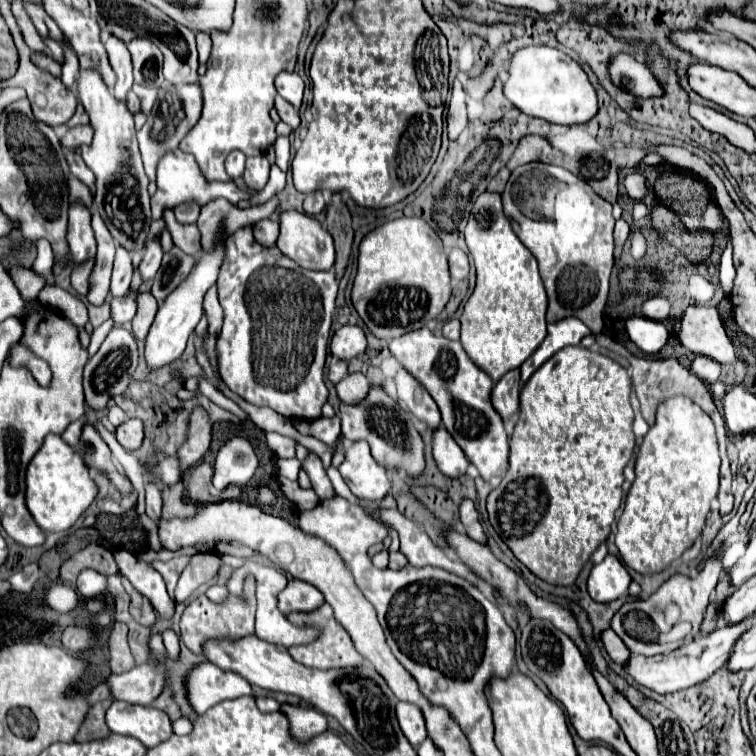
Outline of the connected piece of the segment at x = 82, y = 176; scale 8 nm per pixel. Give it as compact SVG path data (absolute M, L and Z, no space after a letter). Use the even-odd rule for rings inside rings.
M71 152L71 154L67 154L67 164L69 164L71 174L77 176L83 184L87 184L89 190L91 190L91 194L95 196L95 176L93 176L93 172L85 166L85 162L83 162L81 156L79 156L79 152Z

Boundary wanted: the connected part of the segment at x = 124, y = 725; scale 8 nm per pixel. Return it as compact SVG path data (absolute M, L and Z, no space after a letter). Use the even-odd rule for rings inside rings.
M123 702L111 704L111 708L107 710L107 726L115 734L125 734L125 736L137 738L147 748L157 746L161 740L167 740L173 734L171 732L171 720L161 710L151 708L151 706L131 706L131 704L123 704Z

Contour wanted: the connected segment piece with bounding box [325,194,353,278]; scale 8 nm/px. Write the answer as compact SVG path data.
M333 194L329 206L327 206L327 220L325 228L335 240L335 250L337 250L337 260L335 260L335 276L341 278L349 260L351 244L353 244L353 228L351 228L351 214L341 200L341 194Z

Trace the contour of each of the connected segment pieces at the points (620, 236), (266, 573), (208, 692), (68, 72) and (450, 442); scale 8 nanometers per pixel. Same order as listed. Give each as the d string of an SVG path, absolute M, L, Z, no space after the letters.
M623 218L617 220L617 224L615 224L615 260L622 254L623 244L625 244L629 232L631 232L631 230L629 230L629 224L627 224Z
M247 560L247 562L245 562L241 568L237 568L237 570L231 574L231 578L227 580L229 592L241 592L241 586L243 586L243 580L245 580L247 574L253 574L253 576L257 578L257 622L255 622L255 630L257 630L257 632L255 632L255 634L257 634L261 640L289 648L292 645L307 644L307 642L311 642L315 636L319 636L319 630L317 630L317 628L315 628L315 630L313 630L313 628L297 628L297 626L293 626L293 624L279 612L279 608L277 608L277 594L287 586L287 576L285 576L281 570L273 568L273 566L265 566L265 564Z
M201 662L191 668L185 678L187 700L197 714L203 714L211 706L241 696L255 696L251 684L239 674L225 672L211 662Z
M65 48L65 58L67 58L67 62L63 66L61 82L71 90L75 80L77 80L77 76L79 76L79 60L77 60L77 54L73 50L67 50L67 48Z
M439 428L433 438L433 456L439 466L439 470L449 478L459 478L467 472L469 458L461 448L457 448L457 442L445 432L445 428Z

